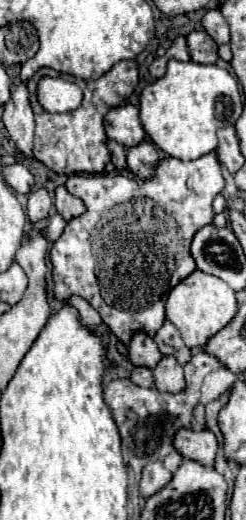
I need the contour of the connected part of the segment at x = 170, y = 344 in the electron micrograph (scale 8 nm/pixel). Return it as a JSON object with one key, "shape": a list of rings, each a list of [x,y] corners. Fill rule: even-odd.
{"shape":[[[165,320],[165,324],[155,334],[155,342],[163,356],[175,356],[181,366],[191,360],[191,350],[183,344],[179,330],[169,320]]]}

